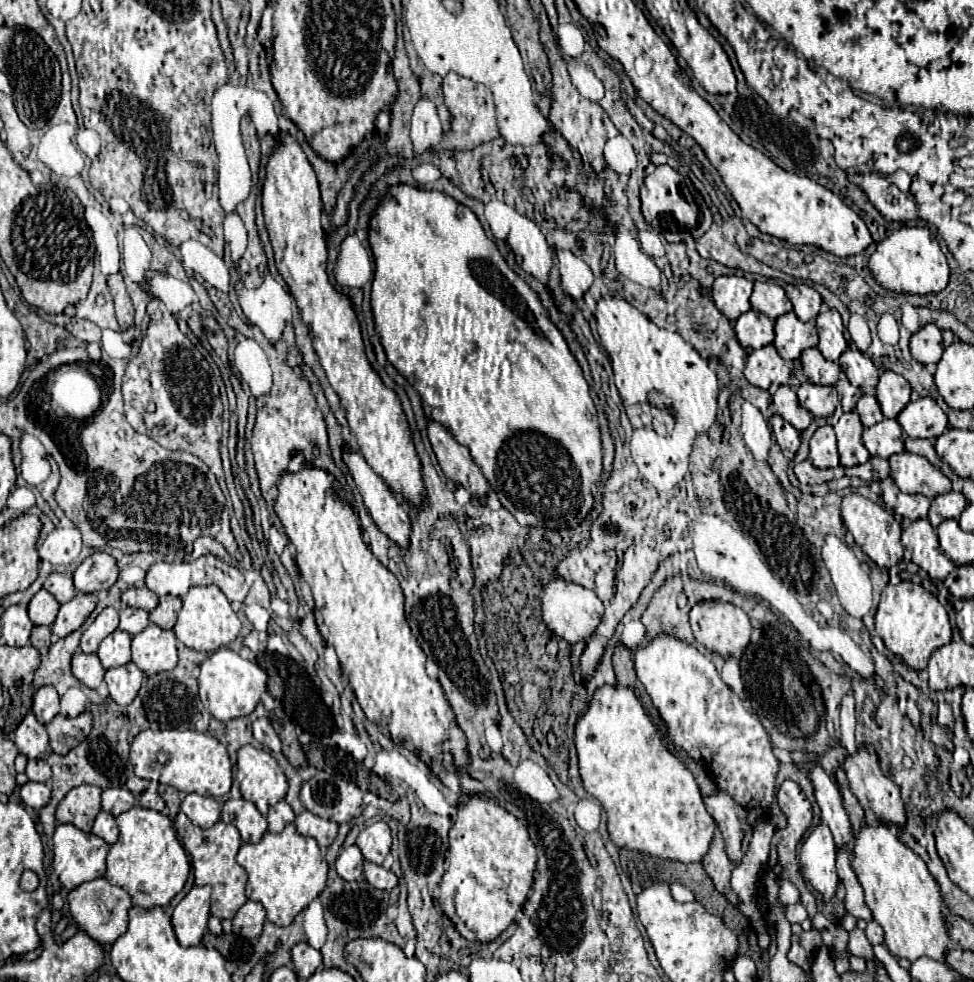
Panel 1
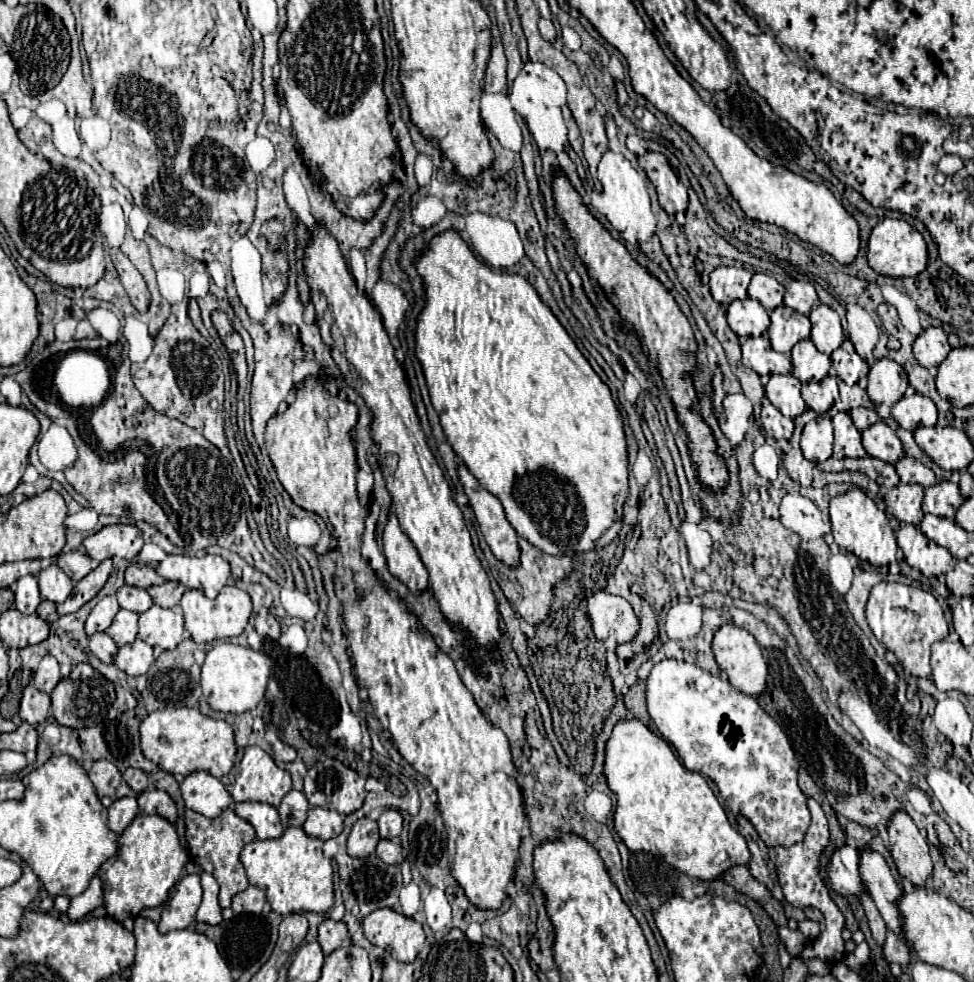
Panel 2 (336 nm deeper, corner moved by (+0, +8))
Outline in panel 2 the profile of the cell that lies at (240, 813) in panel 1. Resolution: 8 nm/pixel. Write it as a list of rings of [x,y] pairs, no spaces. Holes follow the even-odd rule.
[[[242,803],[236,805],[234,811],[250,821],[250,825],[256,829],[258,839],[276,839],[284,833],[284,825],[280,823],[278,809],[272,805],[262,805],[262,803]]]

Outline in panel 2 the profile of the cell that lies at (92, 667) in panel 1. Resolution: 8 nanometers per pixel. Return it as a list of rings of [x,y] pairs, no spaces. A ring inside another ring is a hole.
[[[94,633],[90,637],[90,651],[102,663],[114,663],[114,657],[118,653],[118,645],[112,641],[112,637],[108,633]]]

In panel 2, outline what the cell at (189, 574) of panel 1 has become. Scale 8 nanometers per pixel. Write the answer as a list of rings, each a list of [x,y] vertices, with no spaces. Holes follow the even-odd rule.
[[[168,555],[160,563],[158,573],[168,581],[178,581],[188,589],[198,589],[214,599],[230,579],[230,565],[218,555]]]

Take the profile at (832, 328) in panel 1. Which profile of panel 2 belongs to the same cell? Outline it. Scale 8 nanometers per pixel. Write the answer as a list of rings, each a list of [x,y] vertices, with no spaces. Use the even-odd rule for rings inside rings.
[[[820,303],[812,309],[808,319],[812,323],[810,339],[818,351],[830,355],[834,349],[838,349],[842,345],[844,333],[840,327],[840,317],[832,307]]]

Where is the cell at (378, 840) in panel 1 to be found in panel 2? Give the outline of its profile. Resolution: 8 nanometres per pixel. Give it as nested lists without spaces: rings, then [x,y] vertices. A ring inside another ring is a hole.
[[[388,809],[378,819],[380,837],[382,839],[396,839],[402,833],[402,815],[396,809]]]

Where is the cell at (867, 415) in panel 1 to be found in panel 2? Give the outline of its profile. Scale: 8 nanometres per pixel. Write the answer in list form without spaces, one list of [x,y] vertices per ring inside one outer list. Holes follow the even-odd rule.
[[[864,407],[852,409],[852,411],[850,411],[850,417],[852,417],[852,421],[854,421],[856,429],[860,429],[860,431],[868,429],[870,425],[874,425],[874,423],[878,421],[876,413],[874,413],[874,411],[870,411],[870,409],[864,409]]]

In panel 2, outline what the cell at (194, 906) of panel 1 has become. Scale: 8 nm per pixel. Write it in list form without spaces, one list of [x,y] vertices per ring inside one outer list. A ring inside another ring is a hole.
[[[184,875],[180,883],[176,885],[174,895],[166,903],[158,931],[168,933],[172,929],[186,929],[196,921],[196,911],[200,907],[202,899],[202,887],[198,875]]]

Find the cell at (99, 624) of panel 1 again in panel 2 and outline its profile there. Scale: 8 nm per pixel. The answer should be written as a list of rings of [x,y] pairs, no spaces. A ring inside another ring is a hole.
[[[116,595],[104,597],[104,599],[92,609],[92,613],[88,615],[88,619],[86,619],[86,633],[88,633],[88,635],[94,635],[94,633],[98,633],[98,631],[106,631],[106,629],[110,627],[110,623],[112,623],[114,615],[118,613],[118,609],[120,609],[120,605],[118,605],[118,601],[116,601]]]

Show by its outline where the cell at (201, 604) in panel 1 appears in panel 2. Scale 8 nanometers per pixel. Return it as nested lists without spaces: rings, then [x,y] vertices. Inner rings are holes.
[[[226,585],[216,599],[208,599],[202,591],[186,589],[182,601],[180,601],[184,621],[186,621],[186,631],[196,643],[208,643],[216,639],[226,639],[226,637],[238,637],[244,627],[248,625],[248,617],[252,613],[252,601],[250,595],[236,585]]]

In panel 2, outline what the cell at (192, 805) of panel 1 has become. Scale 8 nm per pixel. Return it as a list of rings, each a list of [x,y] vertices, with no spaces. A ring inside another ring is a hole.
[[[206,771],[190,773],[180,785],[180,789],[186,807],[206,817],[218,817],[232,803],[232,797],[226,787]]]

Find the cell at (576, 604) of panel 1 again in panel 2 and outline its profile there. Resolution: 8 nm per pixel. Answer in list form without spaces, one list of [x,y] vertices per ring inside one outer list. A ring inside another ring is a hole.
[[[598,591],[586,599],[588,617],[598,641],[612,639],[616,643],[628,643],[640,629],[640,619],[632,605],[618,595]]]

